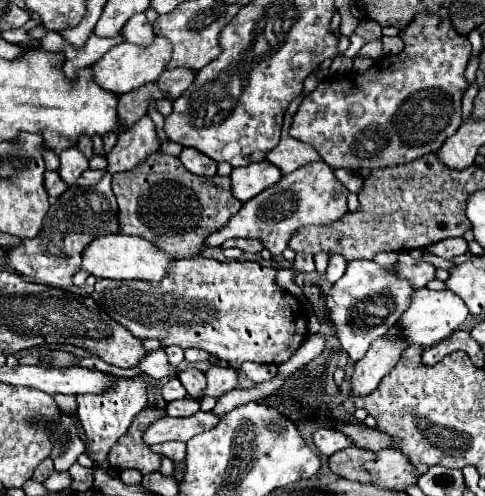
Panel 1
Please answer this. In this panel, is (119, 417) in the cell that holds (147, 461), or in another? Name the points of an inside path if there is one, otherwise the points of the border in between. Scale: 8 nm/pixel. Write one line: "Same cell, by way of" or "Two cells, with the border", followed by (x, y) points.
Two cells, with the border (111, 468), (107, 460), (109, 450), (117, 443), (118, 439), (127, 433), (133, 418), (147, 406)

